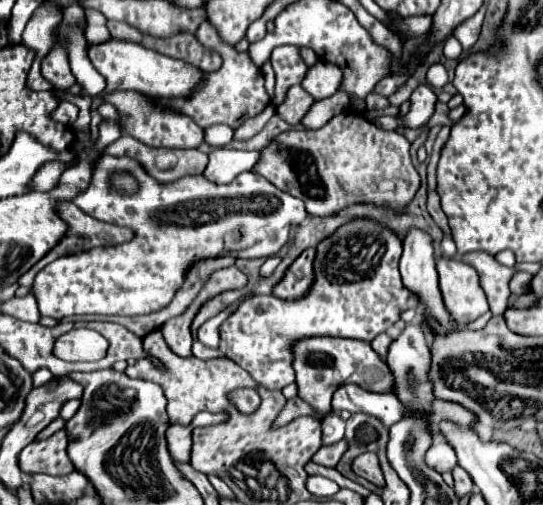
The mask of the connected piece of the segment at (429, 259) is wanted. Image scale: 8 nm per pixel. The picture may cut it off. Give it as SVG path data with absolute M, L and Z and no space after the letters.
M410 227L408 235L404 237L404 253L402 253L402 259L400 259L400 273L402 273L402 281L404 285L414 291L418 297L420 297L420 303L426 311L426 315L430 317L436 317L446 329L450 327L458 327L452 323L446 307L442 305L442 295L440 295L440 289L438 289L438 273L436 273L436 253L434 253L434 245L432 245L432 237L418 229L418 227Z

